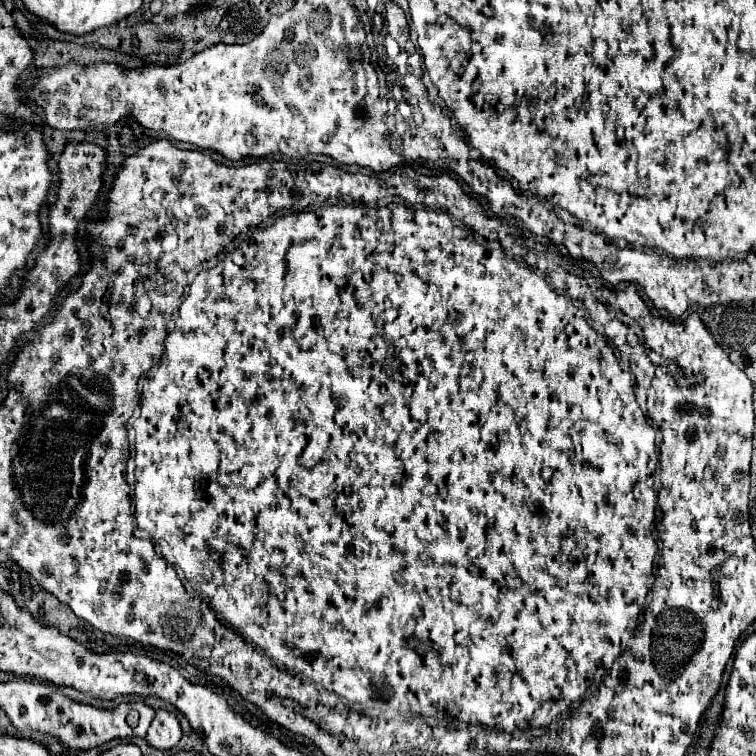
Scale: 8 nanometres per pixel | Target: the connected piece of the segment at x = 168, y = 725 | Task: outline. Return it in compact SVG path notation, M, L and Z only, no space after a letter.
M156 711L156 717L152 719L148 733L146 733L146 741L154 747L154 749L172 749L182 737L182 729L178 723L178 717L170 711Z

